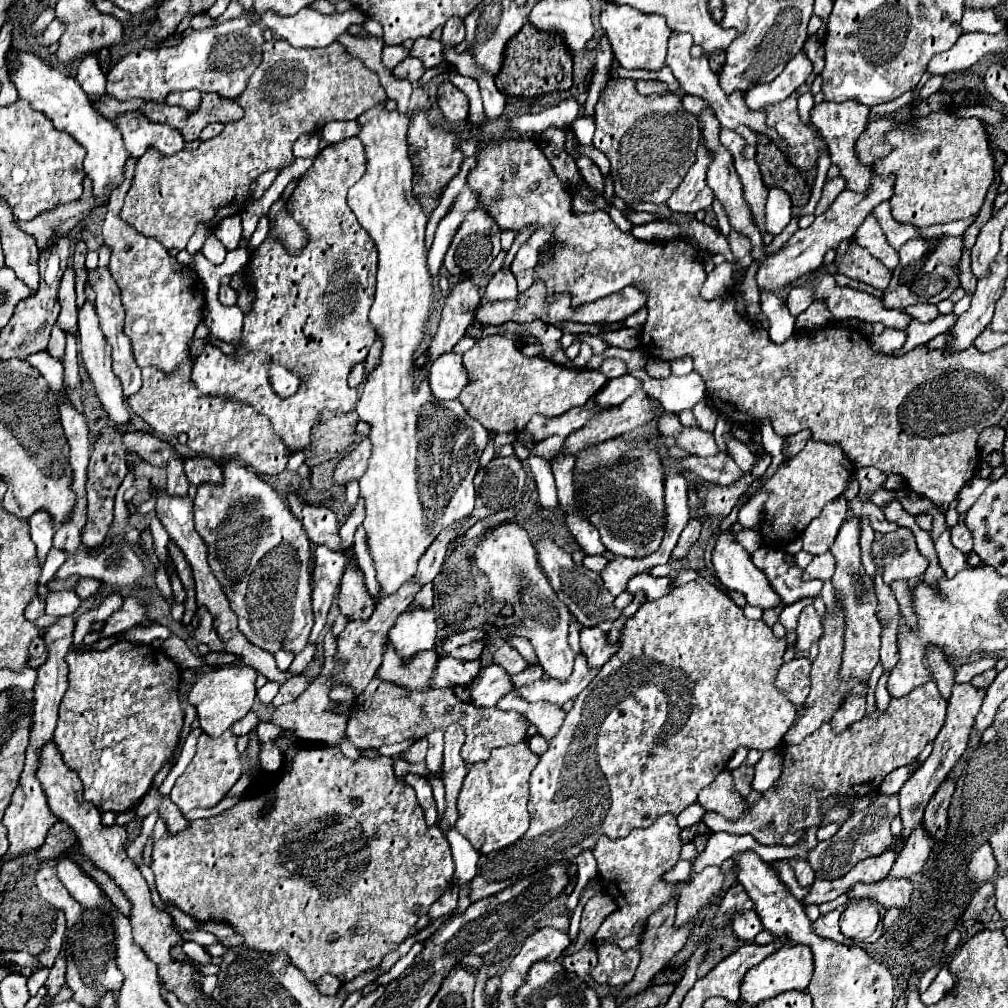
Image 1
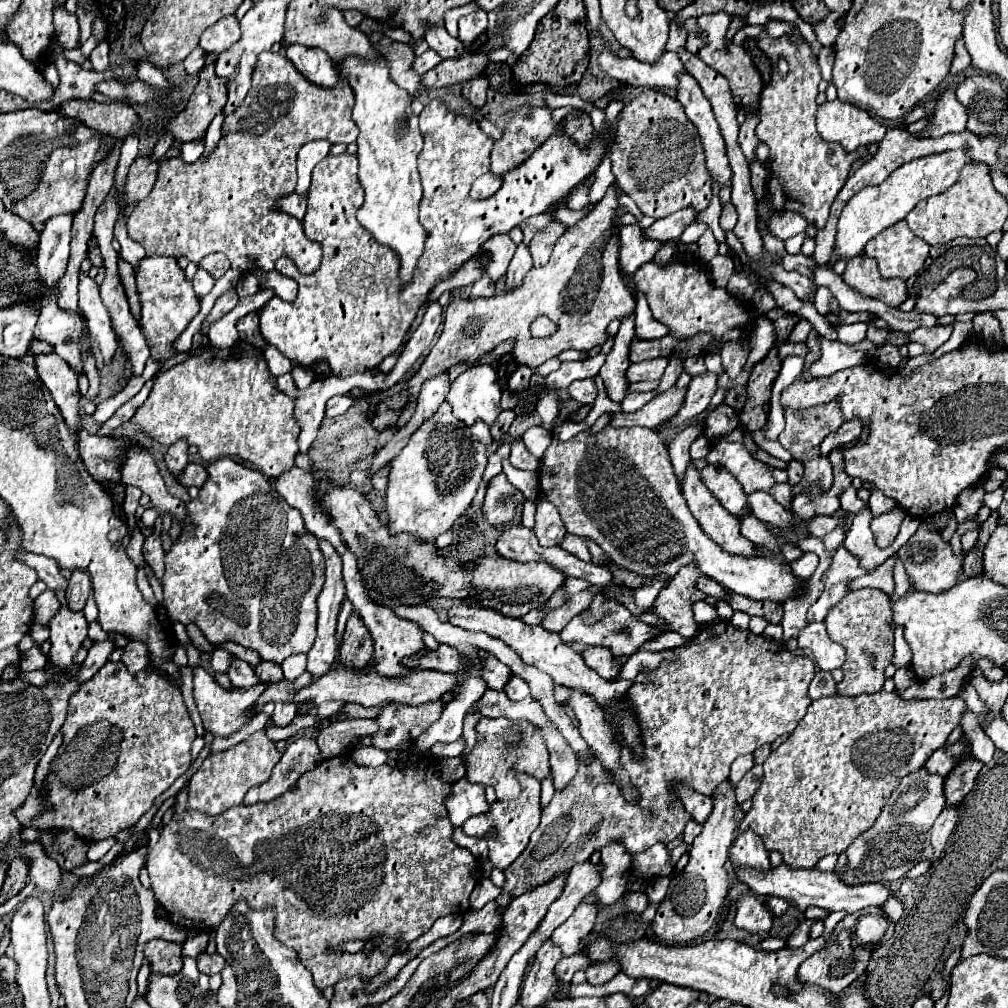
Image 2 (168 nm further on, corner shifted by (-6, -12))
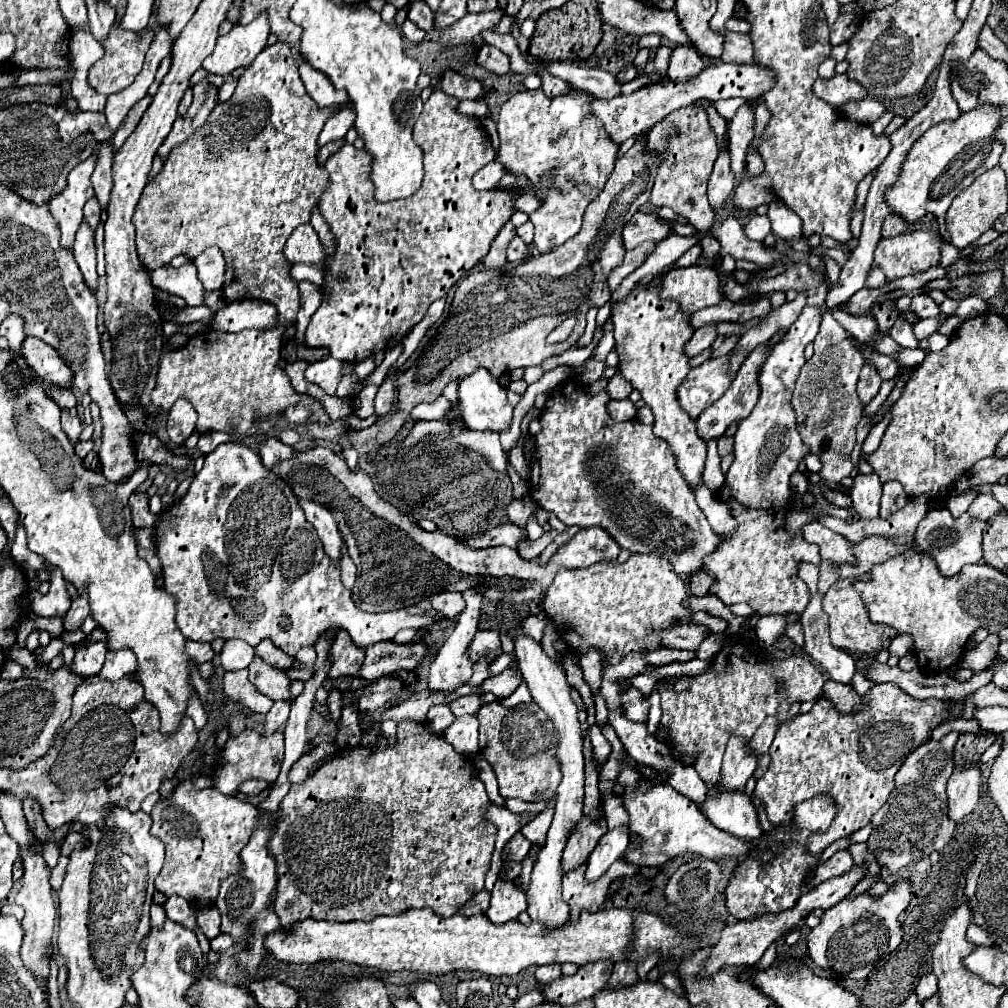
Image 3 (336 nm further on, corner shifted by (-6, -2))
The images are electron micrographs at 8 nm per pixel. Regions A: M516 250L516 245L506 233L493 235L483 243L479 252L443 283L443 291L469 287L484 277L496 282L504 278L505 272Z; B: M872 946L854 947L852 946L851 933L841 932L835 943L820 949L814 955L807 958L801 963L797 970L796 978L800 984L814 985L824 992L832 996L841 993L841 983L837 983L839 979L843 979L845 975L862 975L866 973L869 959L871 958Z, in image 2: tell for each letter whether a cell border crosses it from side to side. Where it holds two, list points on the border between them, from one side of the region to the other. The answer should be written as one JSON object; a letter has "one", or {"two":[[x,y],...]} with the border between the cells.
{"A":"one","B":"one"}

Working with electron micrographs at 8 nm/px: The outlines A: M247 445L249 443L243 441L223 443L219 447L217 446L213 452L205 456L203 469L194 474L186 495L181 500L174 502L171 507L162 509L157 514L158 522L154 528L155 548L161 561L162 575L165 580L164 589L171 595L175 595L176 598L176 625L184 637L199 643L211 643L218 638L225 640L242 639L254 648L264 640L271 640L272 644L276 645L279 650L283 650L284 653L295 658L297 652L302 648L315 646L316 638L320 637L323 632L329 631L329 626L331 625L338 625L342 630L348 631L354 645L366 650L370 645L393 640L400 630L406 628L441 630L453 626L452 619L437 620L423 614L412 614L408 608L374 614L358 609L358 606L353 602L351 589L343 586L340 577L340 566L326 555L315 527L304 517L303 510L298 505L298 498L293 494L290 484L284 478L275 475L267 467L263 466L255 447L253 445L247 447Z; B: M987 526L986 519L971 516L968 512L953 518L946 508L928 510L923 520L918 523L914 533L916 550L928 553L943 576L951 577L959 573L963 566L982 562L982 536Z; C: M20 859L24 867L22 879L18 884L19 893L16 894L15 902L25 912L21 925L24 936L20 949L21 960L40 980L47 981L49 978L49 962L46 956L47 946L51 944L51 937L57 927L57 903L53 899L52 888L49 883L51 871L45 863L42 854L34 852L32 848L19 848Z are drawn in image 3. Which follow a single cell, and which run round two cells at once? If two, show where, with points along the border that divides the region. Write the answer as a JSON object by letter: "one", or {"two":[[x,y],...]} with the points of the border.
{"A":"one","B":"one","C":"one"}

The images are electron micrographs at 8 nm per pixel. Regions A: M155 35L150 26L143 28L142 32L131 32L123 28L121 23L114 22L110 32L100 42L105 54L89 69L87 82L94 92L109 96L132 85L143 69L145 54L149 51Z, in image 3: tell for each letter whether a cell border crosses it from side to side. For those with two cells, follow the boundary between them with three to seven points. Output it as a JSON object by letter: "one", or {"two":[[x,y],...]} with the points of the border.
{"A":"one"}

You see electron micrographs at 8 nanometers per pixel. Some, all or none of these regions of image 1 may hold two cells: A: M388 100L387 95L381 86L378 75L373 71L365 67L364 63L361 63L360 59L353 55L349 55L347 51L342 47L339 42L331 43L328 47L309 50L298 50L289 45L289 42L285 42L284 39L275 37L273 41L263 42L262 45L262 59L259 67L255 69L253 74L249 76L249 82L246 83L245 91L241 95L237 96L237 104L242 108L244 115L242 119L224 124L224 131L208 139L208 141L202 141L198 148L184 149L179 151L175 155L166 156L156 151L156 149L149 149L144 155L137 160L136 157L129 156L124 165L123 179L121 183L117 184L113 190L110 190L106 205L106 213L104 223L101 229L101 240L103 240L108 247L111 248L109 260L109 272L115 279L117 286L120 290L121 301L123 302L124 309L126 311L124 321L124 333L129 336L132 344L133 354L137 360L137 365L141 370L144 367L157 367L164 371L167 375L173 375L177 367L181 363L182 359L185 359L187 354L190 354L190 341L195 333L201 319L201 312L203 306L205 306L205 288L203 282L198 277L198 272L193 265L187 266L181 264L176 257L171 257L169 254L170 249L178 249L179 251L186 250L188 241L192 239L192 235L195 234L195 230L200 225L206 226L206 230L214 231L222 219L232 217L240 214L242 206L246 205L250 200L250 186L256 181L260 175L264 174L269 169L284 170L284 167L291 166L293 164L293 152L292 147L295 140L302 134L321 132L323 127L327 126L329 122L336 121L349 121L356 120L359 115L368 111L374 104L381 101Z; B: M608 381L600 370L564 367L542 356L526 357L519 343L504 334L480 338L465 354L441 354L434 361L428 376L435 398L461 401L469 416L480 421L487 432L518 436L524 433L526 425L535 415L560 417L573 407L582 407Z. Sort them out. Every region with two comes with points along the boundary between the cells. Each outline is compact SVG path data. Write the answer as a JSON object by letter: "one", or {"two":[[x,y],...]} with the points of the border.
{"A":{"two":[[138,160],[131,184],[119,209],[119,216],[140,234],[156,238],[167,250]]},"B":{"two":[[463,354],[462,362],[467,371],[469,381],[460,392],[459,399]]}}

